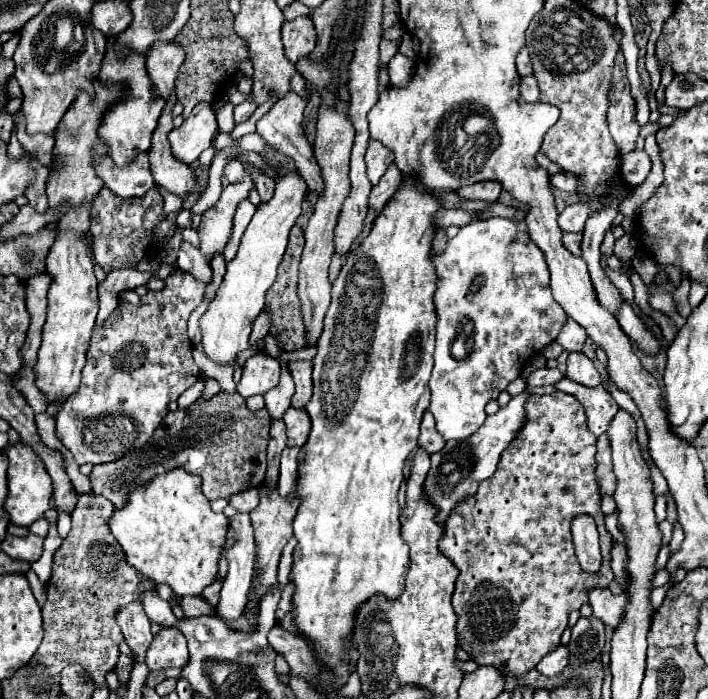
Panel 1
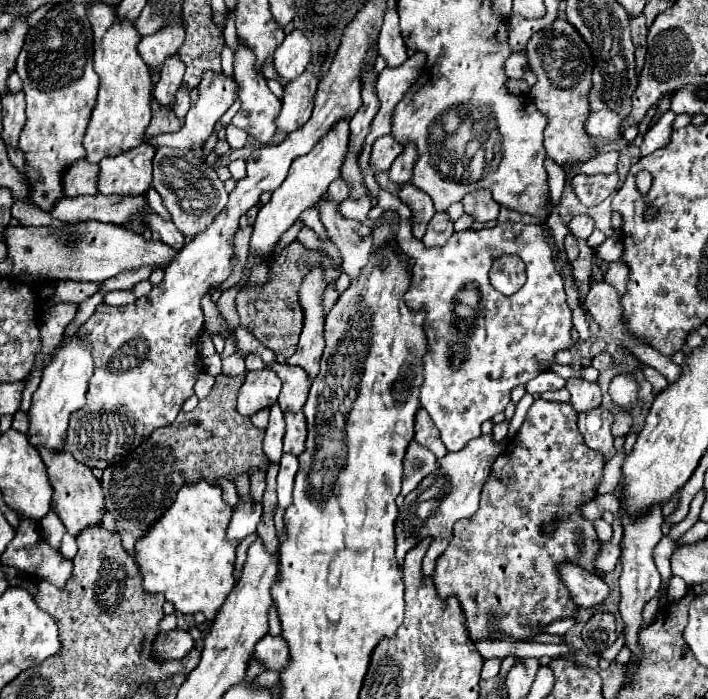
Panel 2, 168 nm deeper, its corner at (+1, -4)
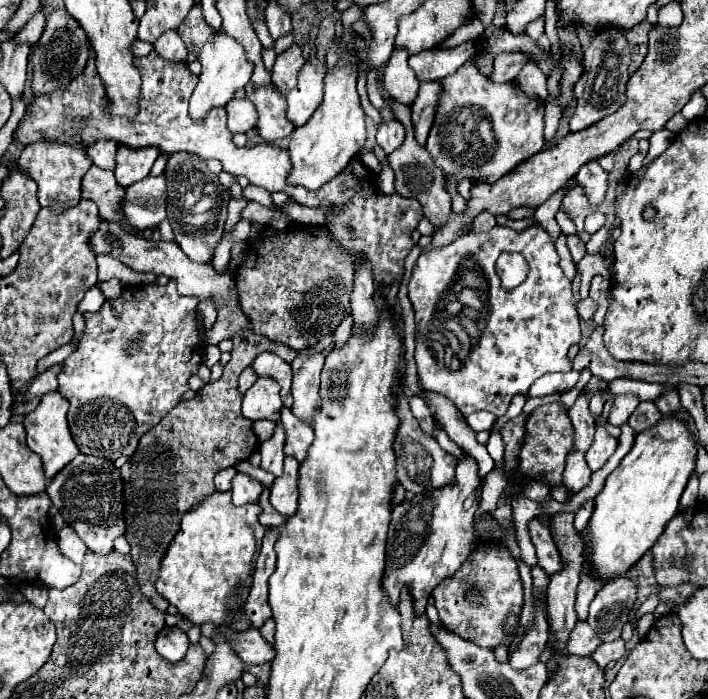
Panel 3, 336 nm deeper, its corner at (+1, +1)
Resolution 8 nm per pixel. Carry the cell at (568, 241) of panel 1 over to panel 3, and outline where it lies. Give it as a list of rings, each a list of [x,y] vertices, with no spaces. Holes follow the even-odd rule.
[[[576,234],[568,236],[568,248],[570,248],[570,254],[572,254],[576,264],[586,256],[586,246],[584,246],[584,242]]]

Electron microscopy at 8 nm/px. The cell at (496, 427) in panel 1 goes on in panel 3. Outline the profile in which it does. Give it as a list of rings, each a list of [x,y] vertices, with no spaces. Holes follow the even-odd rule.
[[[470,456],[458,460],[456,480],[456,486],[432,490],[432,494],[416,494],[412,500],[394,508],[386,542],[386,574],[382,582],[392,606],[398,606],[400,590],[408,588],[414,602],[414,614],[424,614],[432,590],[444,578],[452,576],[478,548],[474,514],[478,510],[476,488],[482,480],[478,476],[478,466]]]

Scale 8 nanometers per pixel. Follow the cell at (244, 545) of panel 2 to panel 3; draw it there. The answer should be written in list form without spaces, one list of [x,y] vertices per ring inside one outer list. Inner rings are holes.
[[[266,487],[263,488],[263,492],[259,498],[258,504],[262,508],[262,514],[259,516],[259,522],[263,526],[281,526],[285,517],[276,512],[273,506],[269,502],[270,491]]]

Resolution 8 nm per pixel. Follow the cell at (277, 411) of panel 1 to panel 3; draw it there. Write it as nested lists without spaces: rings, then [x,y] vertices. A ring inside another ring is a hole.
[[[276,422],[274,436],[260,444],[260,454],[262,454],[260,468],[274,476],[282,476],[282,460],[284,460],[282,448],[284,448],[284,428],[280,422]]]

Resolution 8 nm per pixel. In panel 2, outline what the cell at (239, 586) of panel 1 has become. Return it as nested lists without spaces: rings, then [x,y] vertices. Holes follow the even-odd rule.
[[[260,503],[238,505],[234,515],[232,515],[232,519],[230,519],[230,525],[226,529],[228,539],[240,543],[244,537],[256,533],[260,517],[262,517],[262,505]]]

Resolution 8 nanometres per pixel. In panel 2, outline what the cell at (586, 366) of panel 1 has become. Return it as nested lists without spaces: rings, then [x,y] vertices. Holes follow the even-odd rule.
[[[568,379],[566,383],[566,389],[570,391],[572,399],[572,407],[580,413],[580,411],[590,411],[590,409],[596,409],[600,407],[600,401],[602,401],[602,393],[600,393],[600,385],[598,383],[590,383],[586,379]]]

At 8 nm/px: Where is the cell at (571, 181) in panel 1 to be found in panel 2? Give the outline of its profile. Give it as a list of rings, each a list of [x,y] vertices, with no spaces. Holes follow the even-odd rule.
[[[618,173],[610,175],[576,175],[570,179],[570,187],[578,195],[578,199],[586,205],[598,205],[606,197],[610,197],[618,189]]]

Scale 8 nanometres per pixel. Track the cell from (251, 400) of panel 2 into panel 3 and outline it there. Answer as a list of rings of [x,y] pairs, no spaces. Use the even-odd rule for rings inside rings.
[[[258,378],[254,386],[244,394],[242,400],[242,414],[256,422],[256,420],[280,420],[280,386],[272,378]]]

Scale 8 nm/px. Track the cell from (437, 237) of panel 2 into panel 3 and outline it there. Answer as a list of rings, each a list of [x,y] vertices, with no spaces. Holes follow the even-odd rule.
[[[385,64],[377,69],[379,91],[384,100],[388,100],[392,111],[397,120],[405,127],[406,140],[402,142],[402,146],[398,146],[398,150],[394,150],[392,154],[388,154],[388,164],[396,174],[396,192],[402,194],[404,198],[420,198],[420,204],[424,208],[424,216],[434,224],[440,226],[450,218],[452,206],[450,206],[450,194],[446,192],[446,176],[442,174],[442,170],[438,170],[438,166],[434,166],[434,160],[430,160],[430,154],[424,146],[420,146],[414,138],[414,127],[411,120],[411,107],[394,100],[389,93],[382,87],[382,75]]]

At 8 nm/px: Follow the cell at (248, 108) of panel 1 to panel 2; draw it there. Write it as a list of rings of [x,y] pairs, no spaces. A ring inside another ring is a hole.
[[[242,43],[238,45],[238,51],[236,51],[236,59],[234,59],[234,79],[238,83],[238,97],[242,101],[238,113],[234,115],[232,123],[240,129],[244,129],[248,135],[256,137],[258,141],[262,143],[270,143],[274,139],[274,119],[278,117],[280,113],[280,101],[274,97],[274,93],[268,89],[266,85],[266,79],[262,79],[262,75],[258,75],[254,71],[254,55],[248,47],[244,47]]]

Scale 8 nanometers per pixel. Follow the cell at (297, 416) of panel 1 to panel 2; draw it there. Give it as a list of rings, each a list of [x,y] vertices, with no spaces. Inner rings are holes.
[[[286,413],[286,435],[284,435],[284,451],[300,455],[304,451],[306,441],[306,417],[302,413]]]

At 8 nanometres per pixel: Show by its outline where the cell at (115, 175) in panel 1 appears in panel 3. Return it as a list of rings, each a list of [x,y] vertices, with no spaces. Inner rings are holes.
[[[120,146],[118,156],[116,156],[116,170],[114,170],[118,184],[126,188],[126,186],[146,178],[158,156],[160,156],[160,150],[154,150],[154,146],[146,146],[146,148],[138,148],[138,150]]]

